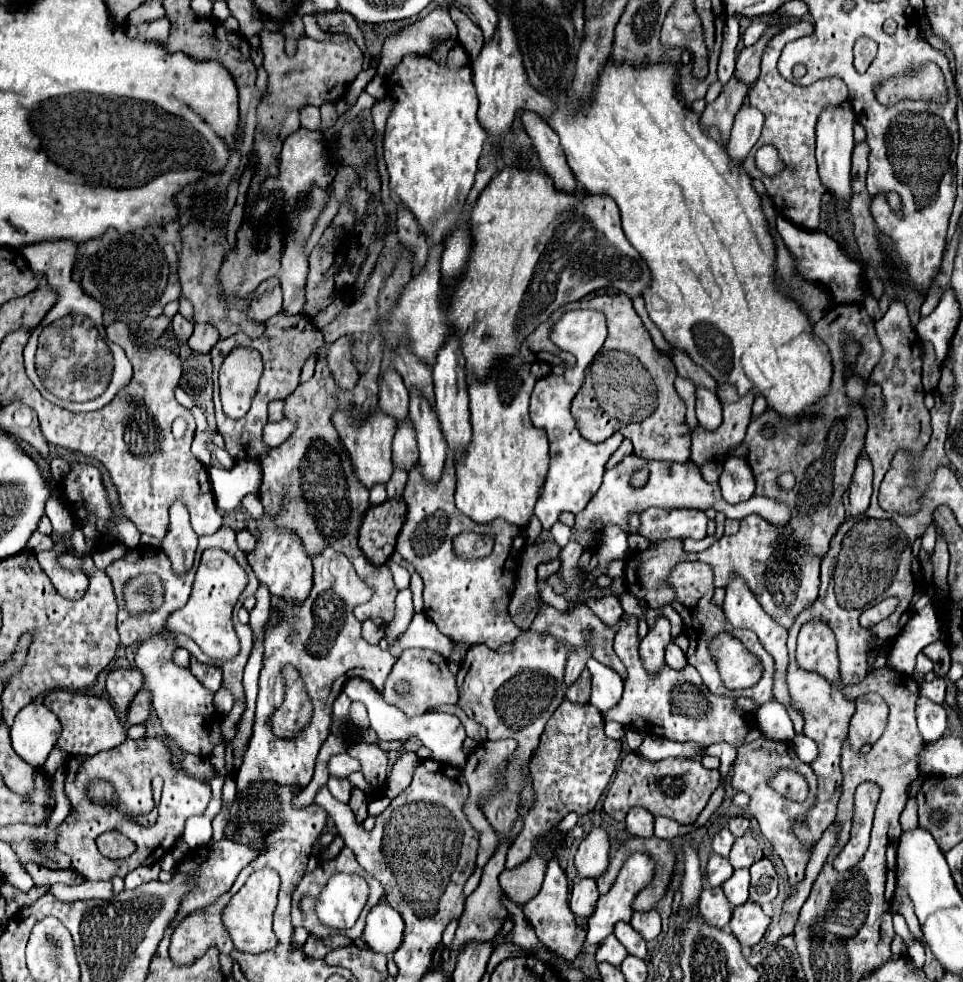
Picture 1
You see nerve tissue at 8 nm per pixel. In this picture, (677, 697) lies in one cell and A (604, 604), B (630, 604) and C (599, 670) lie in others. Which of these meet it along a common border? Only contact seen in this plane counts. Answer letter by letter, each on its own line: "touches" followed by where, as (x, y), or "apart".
A: touches (618, 621)
B: touches (631, 614)
C: touches (620, 698)

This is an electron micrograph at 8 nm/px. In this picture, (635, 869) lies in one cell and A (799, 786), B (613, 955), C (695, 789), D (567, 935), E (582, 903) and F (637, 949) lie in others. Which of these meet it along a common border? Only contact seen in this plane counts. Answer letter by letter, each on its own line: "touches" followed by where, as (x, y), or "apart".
A: apart
B: touches (605, 938)
C: apart
D: touches (585, 933)
E: touches (594, 909)
F: touches (617, 922)

